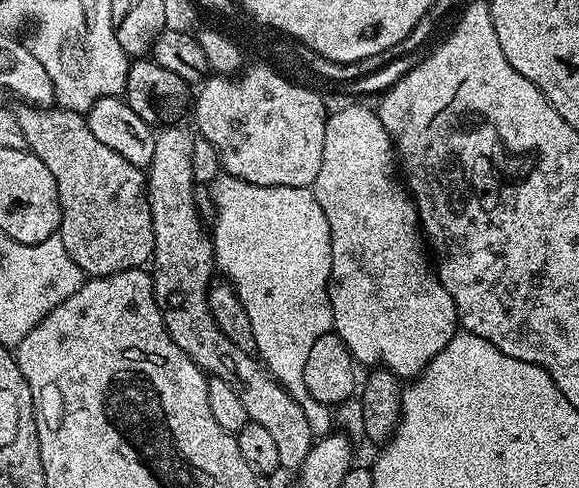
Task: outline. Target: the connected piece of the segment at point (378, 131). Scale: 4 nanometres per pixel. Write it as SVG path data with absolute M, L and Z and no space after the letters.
M349 104L346 108L339 109L334 116L332 113L326 119L325 137L323 138L323 166L319 166L319 174L311 187L319 206L323 206L323 214L327 214L325 224L331 230L331 258L333 261L329 275L329 301L333 311L333 331L345 343L347 350L358 365L373 364L369 366L388 368L398 378L420 376L423 369L431 362L431 358L435 358L435 354L439 354L439 350L443 350L443 346L447 346L447 342L451 342L451 338L457 335L459 331L457 307L451 294L447 294L447 290L441 284L441 279L437 277L436 271L431 267L430 257L429 260L425 257L427 244L423 239L421 221L417 218L417 205L413 203L413 197L409 195L406 185L399 179L399 164L395 159L393 138L383 126L380 115L374 109L372 112L371 109L364 108L361 104Z

